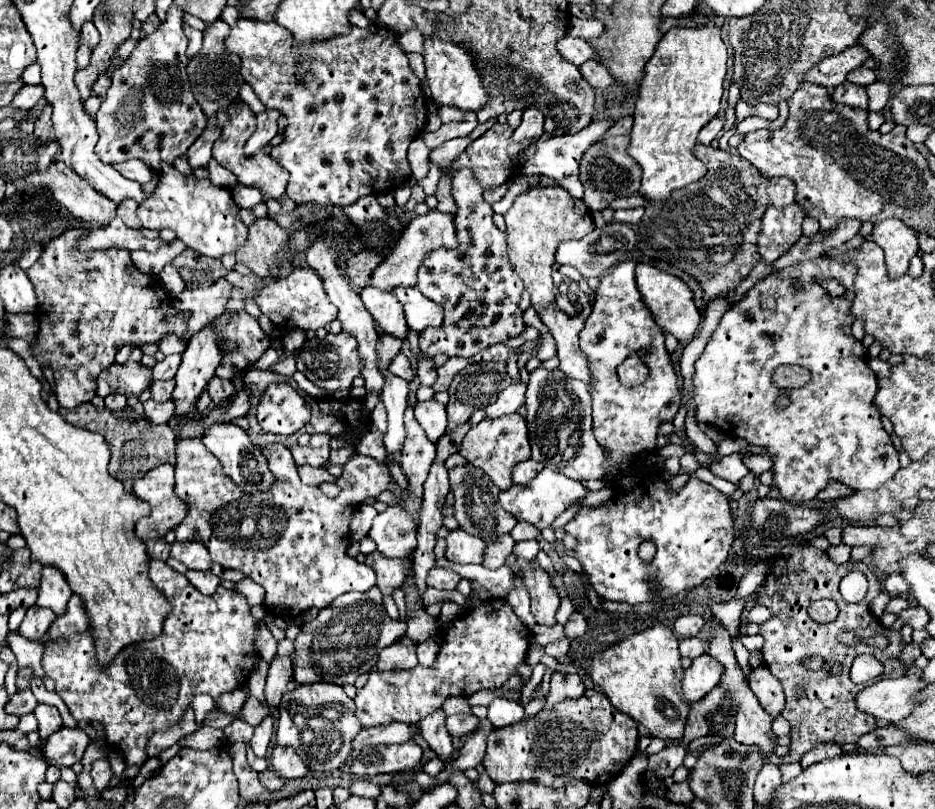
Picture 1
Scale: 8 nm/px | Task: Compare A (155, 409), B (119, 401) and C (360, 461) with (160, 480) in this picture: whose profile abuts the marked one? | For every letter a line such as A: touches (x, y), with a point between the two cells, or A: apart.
A: apart
B: apart
C: touches (179, 497)

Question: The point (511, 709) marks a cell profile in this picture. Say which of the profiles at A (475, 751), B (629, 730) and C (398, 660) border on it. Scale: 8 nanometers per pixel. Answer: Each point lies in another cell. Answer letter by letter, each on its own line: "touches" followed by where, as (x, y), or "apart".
A: touches (491, 722)
B: touches (509, 724)
C: apart

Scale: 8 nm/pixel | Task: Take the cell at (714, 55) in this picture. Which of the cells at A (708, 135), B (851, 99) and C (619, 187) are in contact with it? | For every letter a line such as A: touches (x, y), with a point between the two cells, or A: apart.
A: touches (702, 127)
B: apart
C: touches (635, 161)

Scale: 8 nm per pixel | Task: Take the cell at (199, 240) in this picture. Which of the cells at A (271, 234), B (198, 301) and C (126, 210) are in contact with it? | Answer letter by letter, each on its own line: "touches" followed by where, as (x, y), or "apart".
A: touches (244, 241)
B: apart
C: touches (137, 216)

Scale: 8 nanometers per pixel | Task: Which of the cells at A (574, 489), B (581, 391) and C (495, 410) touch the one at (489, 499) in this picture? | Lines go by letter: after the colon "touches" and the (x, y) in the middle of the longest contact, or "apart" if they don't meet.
A: touches (504, 509)
B: apart
C: apart

